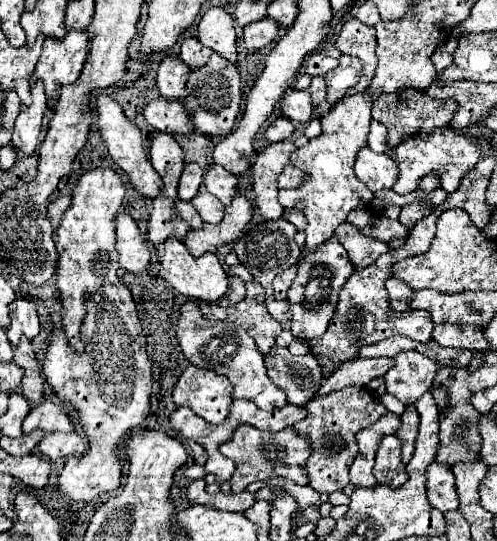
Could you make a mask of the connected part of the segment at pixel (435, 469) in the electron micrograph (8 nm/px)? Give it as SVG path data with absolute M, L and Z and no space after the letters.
M433 462L427 468L427 498L439 512L449 512L459 508L455 478L451 468L441 462Z

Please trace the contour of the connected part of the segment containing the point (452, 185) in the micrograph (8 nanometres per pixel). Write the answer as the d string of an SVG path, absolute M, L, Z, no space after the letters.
M441 128L441 130L435 130L435 132L411 136L411 138L407 138L407 142L403 142L393 152L393 160L397 162L397 168L399 168L399 178L395 180L393 190L397 194L413 192L417 182L423 176L427 176L431 172L437 172L441 176L441 188L447 194L451 194L459 186L461 178L471 170L471 166L475 166L479 162L479 158L481 158L479 140L475 136L457 134L451 128Z

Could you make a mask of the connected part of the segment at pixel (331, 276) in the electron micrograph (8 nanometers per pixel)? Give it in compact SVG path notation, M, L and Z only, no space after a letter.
M337 238L323 242L319 250L315 252L305 250L305 258L297 266L299 266L297 278L293 280L287 292L287 302L291 304L291 332L295 338L309 342L325 334L337 310L339 290L347 282L347 278L353 274L353 270L351 270L351 264L347 262L347 252L343 250Z

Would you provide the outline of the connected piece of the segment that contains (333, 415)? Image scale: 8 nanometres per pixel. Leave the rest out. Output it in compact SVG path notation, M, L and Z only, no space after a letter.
M347 386L327 396L309 400L305 404L305 410L307 416L299 420L293 426L293 430L309 442L311 456L305 466L309 474L309 486L323 494L343 490L349 484L349 468L357 456L357 444L355 444L357 430L363 430L373 422L377 422L387 412L387 408L367 388Z

